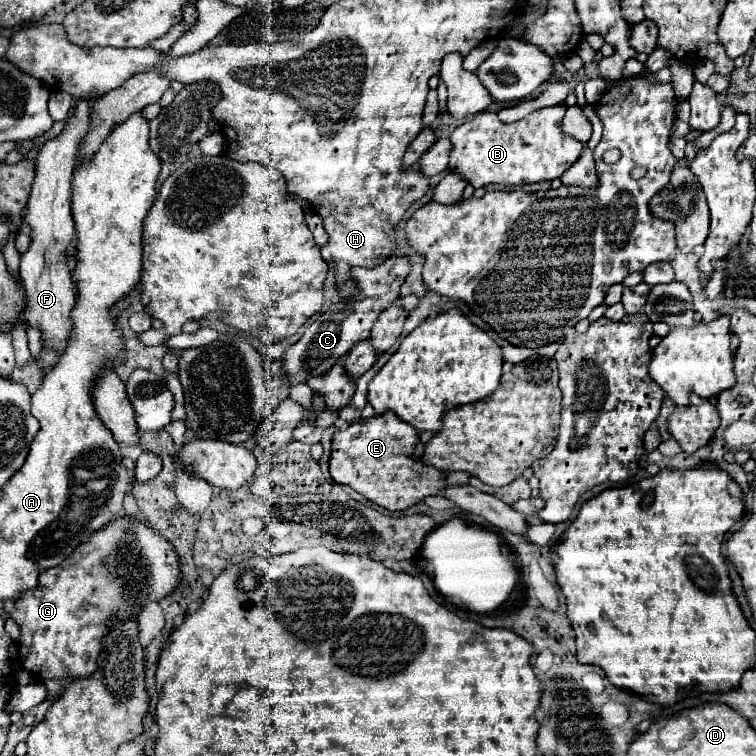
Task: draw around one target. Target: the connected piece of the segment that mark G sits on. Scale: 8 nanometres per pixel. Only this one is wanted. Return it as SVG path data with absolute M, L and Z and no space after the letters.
M134 516L114 518L112 524L106 524L94 532L86 544L78 546L78 550L62 560L56 568L42 570L38 588L24 592L20 600L16 600L12 618L22 630L16 642L22 668L42 680L90 676L96 670L100 640L110 626L110 618L124 618L128 614L138 616L144 600L160 600L162 596L170 594L172 588L176 588L178 580L178 556L164 538L160 538L150 526L140 524Z

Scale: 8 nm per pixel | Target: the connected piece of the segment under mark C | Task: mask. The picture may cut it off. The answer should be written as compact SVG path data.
M388 258L386 262L382 262L376 268L352 268L350 270L350 278L354 278L352 282L358 284L358 292L342 298L338 304L330 304L330 308L320 314L302 334L302 338L290 346L284 354L284 370L290 378L290 384L298 384L298 382L306 382L306 378L310 376L318 376L324 374L332 364L336 364L344 354L348 354L348 350L370 336L370 330L374 326L374 322L378 320L380 312L400 294L400 284L404 282L406 274L410 272L410 264L406 262L406 258Z

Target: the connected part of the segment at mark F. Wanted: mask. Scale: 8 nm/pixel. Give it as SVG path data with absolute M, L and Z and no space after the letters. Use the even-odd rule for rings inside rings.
M86 100L76 102L72 114L64 120L62 132L48 140L36 156L36 178L26 206L26 218L32 234L32 244L20 262L20 278L26 290L24 318L30 328L40 330L40 344L44 350L54 352L58 358L68 348L72 336L72 308L76 304L76 290L72 272L68 268L68 254L74 242L74 220L72 220L72 168L78 154L78 146L88 134L90 106Z

